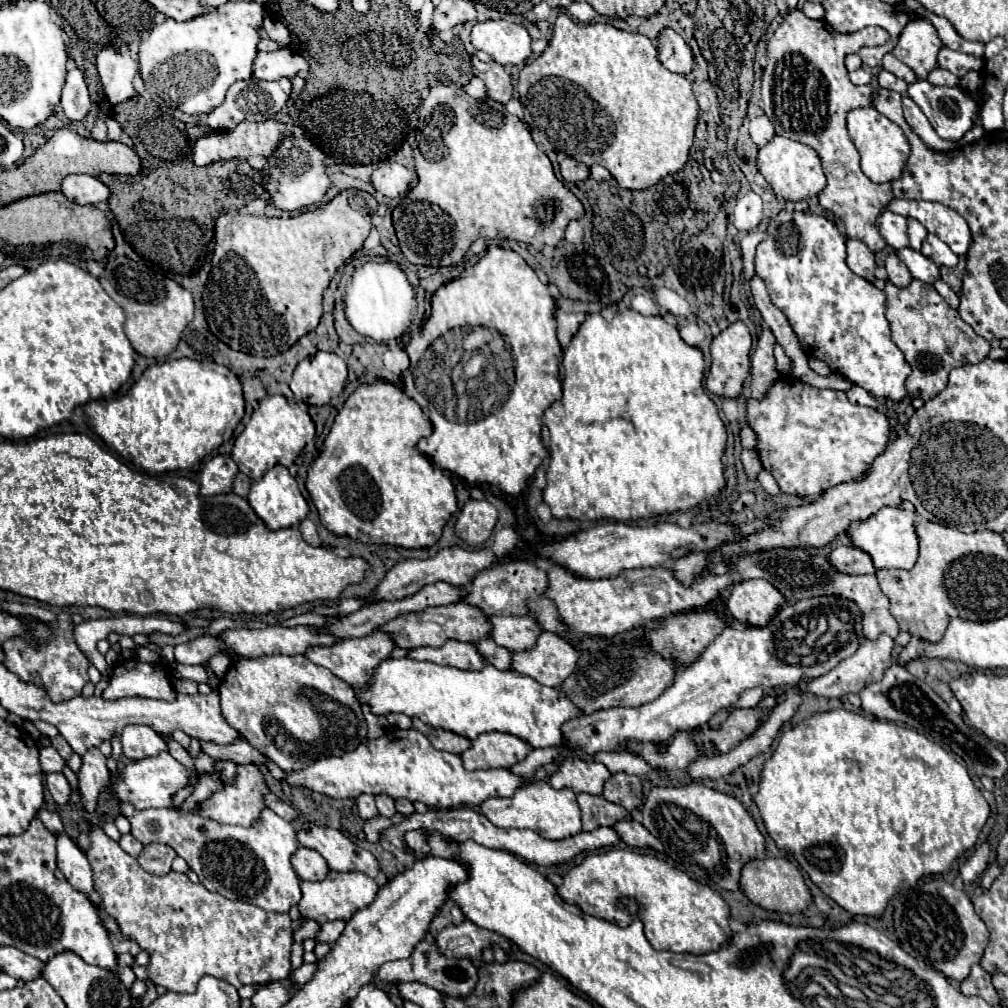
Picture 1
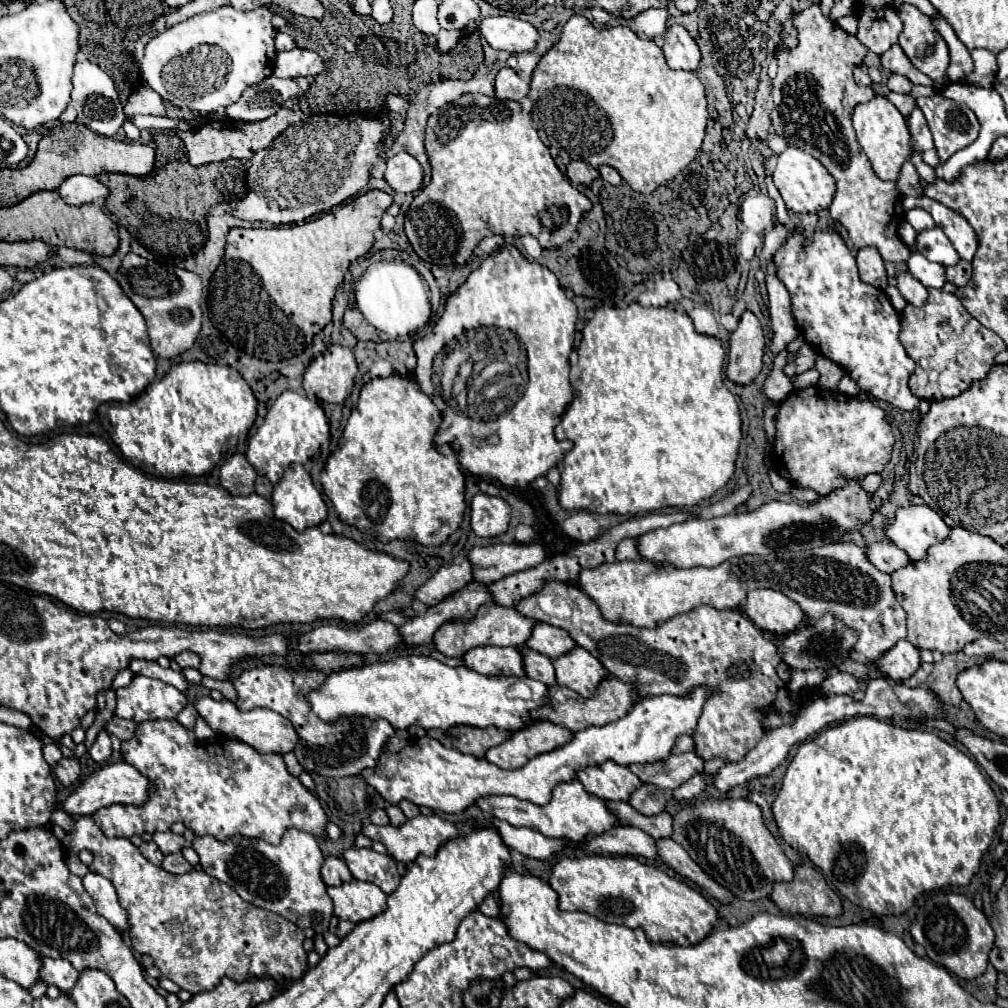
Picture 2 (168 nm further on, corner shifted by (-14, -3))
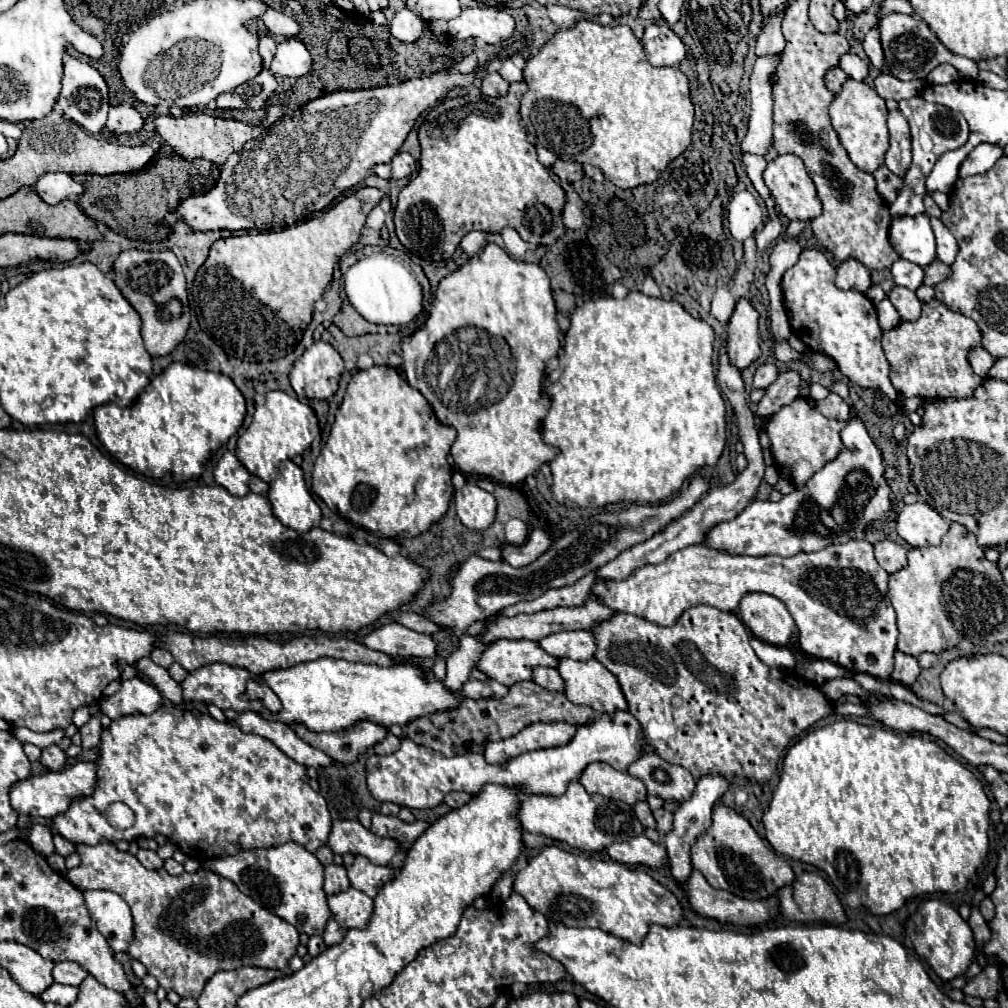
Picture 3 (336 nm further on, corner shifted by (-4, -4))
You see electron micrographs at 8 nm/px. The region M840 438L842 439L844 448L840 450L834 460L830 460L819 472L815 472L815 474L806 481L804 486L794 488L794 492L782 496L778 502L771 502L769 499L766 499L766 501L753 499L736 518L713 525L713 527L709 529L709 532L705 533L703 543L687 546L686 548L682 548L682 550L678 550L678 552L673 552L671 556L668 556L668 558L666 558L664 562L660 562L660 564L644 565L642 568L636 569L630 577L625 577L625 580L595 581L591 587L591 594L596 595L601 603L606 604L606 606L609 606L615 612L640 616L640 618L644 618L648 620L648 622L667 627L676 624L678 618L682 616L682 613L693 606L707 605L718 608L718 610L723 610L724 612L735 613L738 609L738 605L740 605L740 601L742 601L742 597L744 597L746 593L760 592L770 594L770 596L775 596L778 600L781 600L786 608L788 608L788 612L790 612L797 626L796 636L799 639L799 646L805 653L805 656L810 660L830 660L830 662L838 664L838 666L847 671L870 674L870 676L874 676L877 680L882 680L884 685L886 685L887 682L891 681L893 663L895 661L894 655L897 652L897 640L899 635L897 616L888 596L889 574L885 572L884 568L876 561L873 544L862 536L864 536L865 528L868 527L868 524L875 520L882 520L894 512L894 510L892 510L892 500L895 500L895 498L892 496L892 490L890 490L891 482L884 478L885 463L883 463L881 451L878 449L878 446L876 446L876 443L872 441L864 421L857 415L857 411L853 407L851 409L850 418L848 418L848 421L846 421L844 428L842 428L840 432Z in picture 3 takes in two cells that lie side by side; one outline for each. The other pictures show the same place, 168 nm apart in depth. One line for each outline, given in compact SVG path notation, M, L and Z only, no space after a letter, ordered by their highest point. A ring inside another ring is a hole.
M853 407L850 418L840 432L840 438L844 448L834 460L830 460L819 472L815 472L804 486L794 488L794 492L782 496L778 502L771 502L769 499L766 501L753 499L736 518L713 525L709 532L705 533L703 545L715 551L728 552L728 555L777 554L777 556L789 557L801 552L818 552L830 544L842 544L864 536L868 524L875 520L882 520L894 512L892 500L895 498L890 490L891 482L884 478L885 463L881 451L872 441L864 421Z
M860 537L842 544L830 544L818 552L801 552L789 557L777 554L728 555L728 552L705 547L703 543L694 544L673 552L660 564L648 564L636 569L630 577L625 577L625 580L595 581L591 594L596 595L601 603L615 612L640 616L648 622L667 627L676 624L682 613L693 606L707 605L735 613L746 593L770 594L788 608L797 626L799 646L810 660L830 660L847 671L870 674L886 685L891 681L899 635L897 616L889 600L888 590L888 572L876 561L873 544Z

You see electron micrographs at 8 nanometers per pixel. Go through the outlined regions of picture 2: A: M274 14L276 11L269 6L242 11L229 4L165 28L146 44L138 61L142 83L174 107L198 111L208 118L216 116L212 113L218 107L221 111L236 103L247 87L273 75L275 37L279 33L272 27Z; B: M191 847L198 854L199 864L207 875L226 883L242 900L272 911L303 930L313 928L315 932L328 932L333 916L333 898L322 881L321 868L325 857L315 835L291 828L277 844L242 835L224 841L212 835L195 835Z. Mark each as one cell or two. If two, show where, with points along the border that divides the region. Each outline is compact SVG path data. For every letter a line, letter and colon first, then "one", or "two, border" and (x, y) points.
A: one
B: one

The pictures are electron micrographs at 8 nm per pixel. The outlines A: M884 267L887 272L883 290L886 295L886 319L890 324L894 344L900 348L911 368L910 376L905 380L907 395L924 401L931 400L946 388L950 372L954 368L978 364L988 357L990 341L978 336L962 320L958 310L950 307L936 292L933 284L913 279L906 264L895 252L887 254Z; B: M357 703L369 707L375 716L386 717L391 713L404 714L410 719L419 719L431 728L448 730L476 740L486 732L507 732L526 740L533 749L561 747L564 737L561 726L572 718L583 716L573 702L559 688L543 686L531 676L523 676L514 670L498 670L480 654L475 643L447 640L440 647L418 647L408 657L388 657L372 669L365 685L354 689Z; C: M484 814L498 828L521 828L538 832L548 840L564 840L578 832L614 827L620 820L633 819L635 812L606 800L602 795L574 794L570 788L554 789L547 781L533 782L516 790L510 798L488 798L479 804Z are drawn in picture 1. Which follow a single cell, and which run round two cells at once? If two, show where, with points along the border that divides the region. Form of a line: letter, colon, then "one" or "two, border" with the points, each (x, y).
A: two, border (913, 279), (904, 287), (898, 287), (887, 281)
B: two, border (408, 657), (468, 670), (477, 670), (486, 664)
C: two, border (577, 795), (576, 801), (580, 810), (581, 830)

